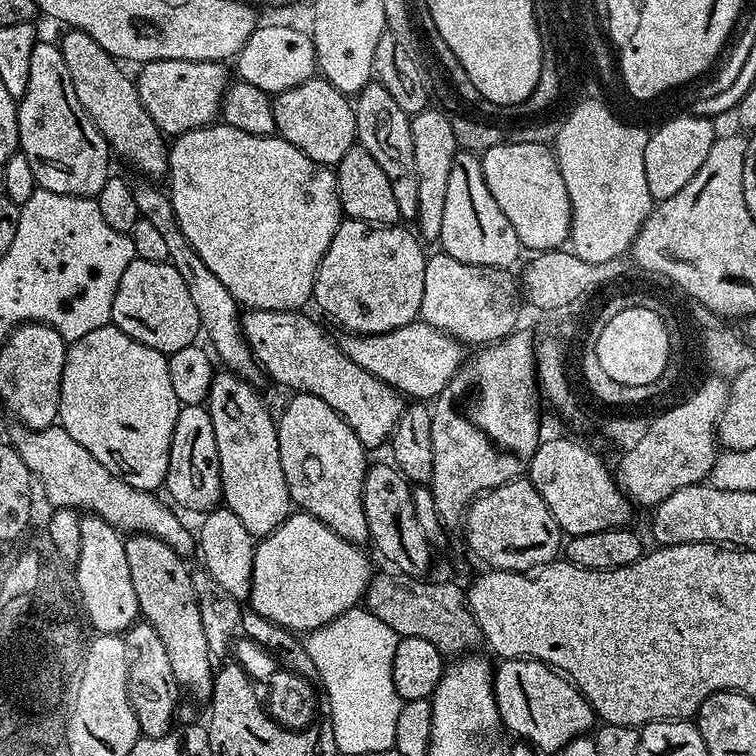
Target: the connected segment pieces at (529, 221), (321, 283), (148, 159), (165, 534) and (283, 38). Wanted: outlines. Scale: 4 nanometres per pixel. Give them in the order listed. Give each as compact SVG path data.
M548 144L494 146L482 153L480 165L486 186L490 186L490 194L494 194L494 202L498 202L498 210L506 214L510 226L514 226L514 234L518 234L520 243L525 249L533 248L531 251L536 254L548 252L559 249L569 239L572 230L572 207L570 198L566 194L566 186L562 182L555 151Z
M341 219L338 230L316 271L312 295L314 304L317 304L334 323L341 324L345 333L357 336L382 334L398 330L419 317L422 282L426 282L425 245L418 239L415 231L407 232L400 227L404 226L377 226L361 220Z
M68 30L65 33L65 36L58 40L58 47L62 58L66 58L66 70L70 70L70 82L74 82L74 94L78 94L78 102L82 102L82 110L86 110L86 114L92 119L94 126L98 126L109 149L115 155L117 152L126 163L133 164L144 175L141 177L152 182L159 181L159 176L161 179L168 171L170 144L165 133L161 132L160 127L154 122L154 118L150 118L150 114L146 114L146 106L142 106L135 79L131 75L128 77L120 69L123 67L111 54L102 50L102 46L98 46L98 42L94 42L94 38L90 38L90 34L79 30Z
M59 426L51 428L13 427L10 444L29 468L35 483L41 484L55 509L74 508L100 516L108 525L121 534L157 536L177 555L188 558L194 552L194 532L188 529L162 501L159 495L131 488L120 477L110 474L90 450L78 446L70 434Z
M261 23L250 34L242 50L234 57L236 72L241 81L269 94L284 92L302 82L313 79L316 67L316 51L311 35L288 24Z

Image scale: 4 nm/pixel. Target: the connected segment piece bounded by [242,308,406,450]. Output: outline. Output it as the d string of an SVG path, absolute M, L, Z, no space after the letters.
M278 310L245 311L242 316L244 337L260 365L263 375L276 384L289 388L289 393L305 392L322 398L358 434L365 450L372 450L391 437L398 418L403 414L406 400L386 382L374 378L362 366L350 362L335 339L331 340L303 311Z

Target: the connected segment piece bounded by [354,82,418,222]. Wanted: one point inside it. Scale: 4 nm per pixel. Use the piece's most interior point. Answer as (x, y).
(382, 127)

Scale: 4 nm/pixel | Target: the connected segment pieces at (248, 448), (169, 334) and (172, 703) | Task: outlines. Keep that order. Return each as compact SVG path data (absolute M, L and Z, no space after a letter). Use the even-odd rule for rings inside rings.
M217 371L212 380L206 407L210 414L210 422L214 422L214 442L218 442L218 462L222 478L222 500L230 511L238 516L239 521L255 538L268 536L293 511L290 490L286 486L286 474L282 474L282 462L278 454L278 434L276 420L268 413L264 400L255 392L253 385L241 376L230 371Z
M135 259L126 266L122 282L118 282L118 290L114 290L112 323L130 334L130 338L165 354L197 343L202 332L198 309L186 291L186 282L182 282L182 274L178 274L167 260L146 262Z
M137 619L136 623L123 633L128 659L126 674L126 690L128 701L134 710L134 718L138 720L141 737L158 738L167 736L173 731L172 719L176 716L176 692L178 685L174 678L174 670L170 670L170 658L166 654L166 646L158 638L158 632L146 619Z

